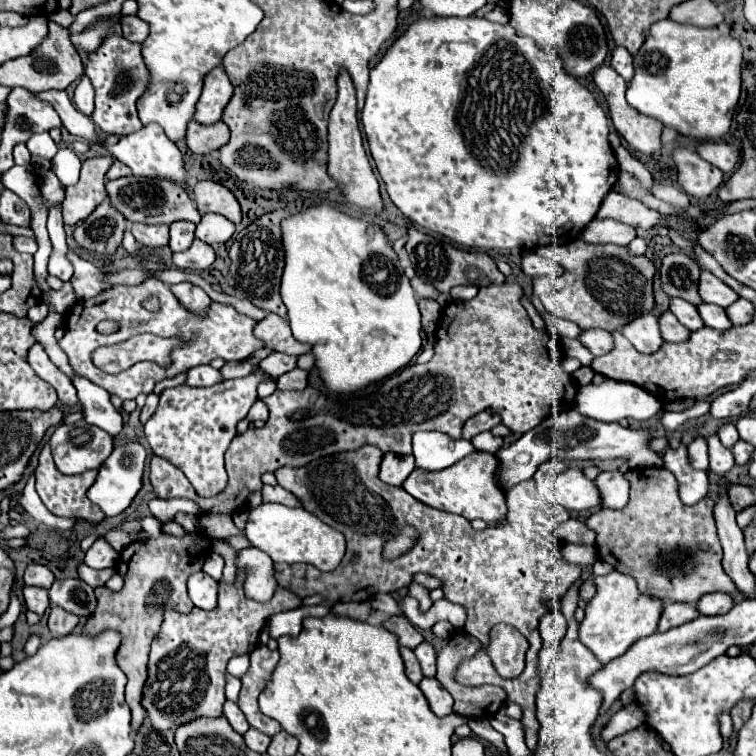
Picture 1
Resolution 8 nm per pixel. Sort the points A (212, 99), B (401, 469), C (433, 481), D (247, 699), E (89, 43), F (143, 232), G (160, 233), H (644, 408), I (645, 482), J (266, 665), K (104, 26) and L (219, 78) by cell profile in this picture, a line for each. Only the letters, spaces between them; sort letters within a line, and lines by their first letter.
A L
B
C
D J
E K
F G
H
I

